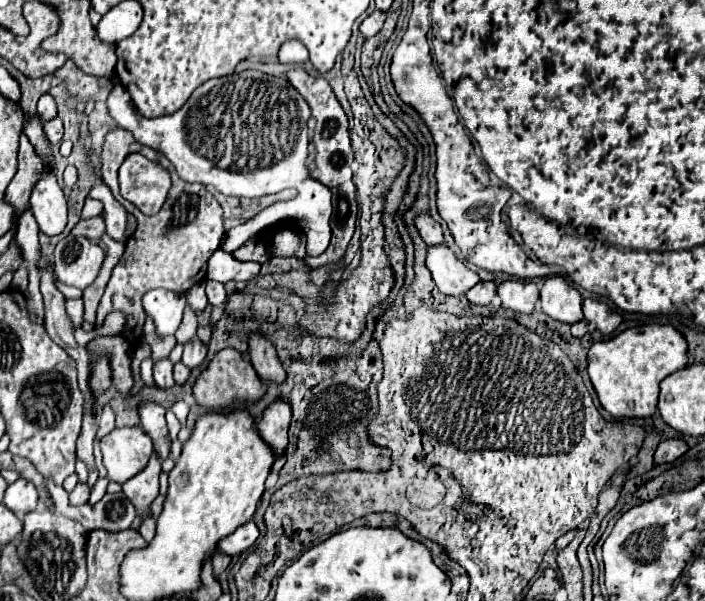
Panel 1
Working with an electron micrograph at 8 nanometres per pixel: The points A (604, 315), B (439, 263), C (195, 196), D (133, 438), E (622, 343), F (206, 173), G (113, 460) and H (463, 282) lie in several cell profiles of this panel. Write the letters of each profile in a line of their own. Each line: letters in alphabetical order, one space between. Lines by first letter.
A
B H
C
D G
E
F

